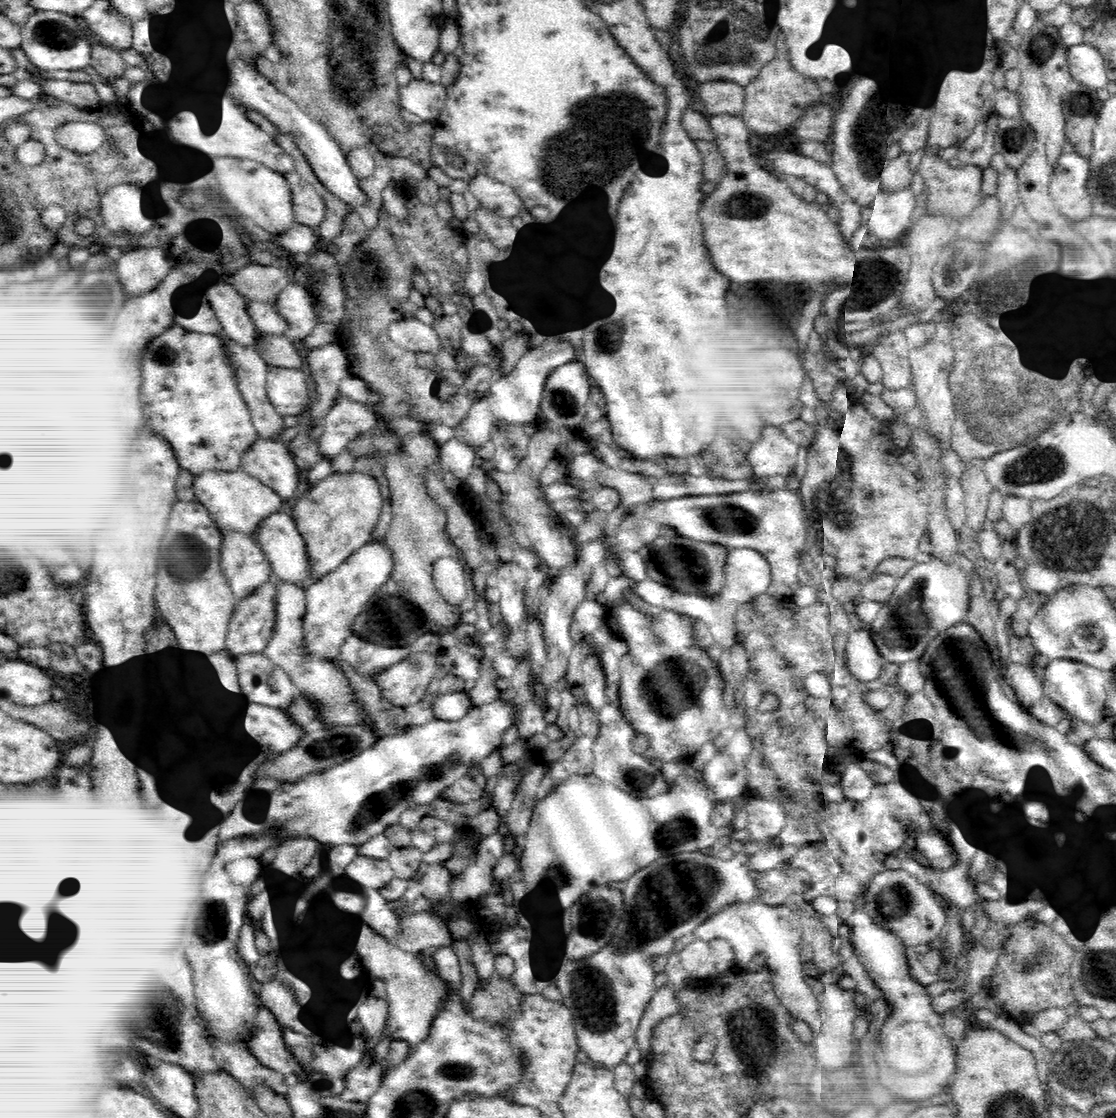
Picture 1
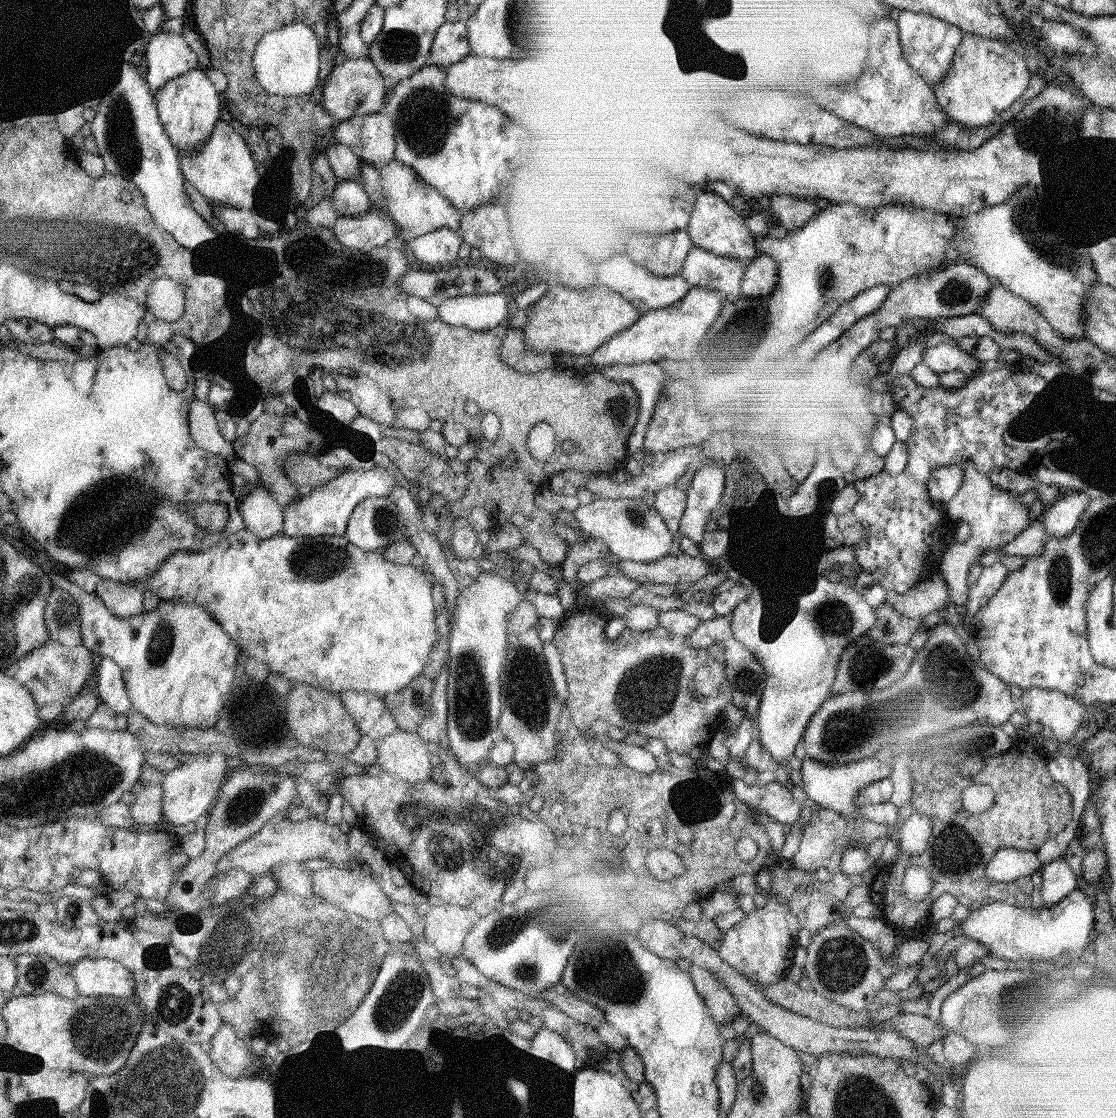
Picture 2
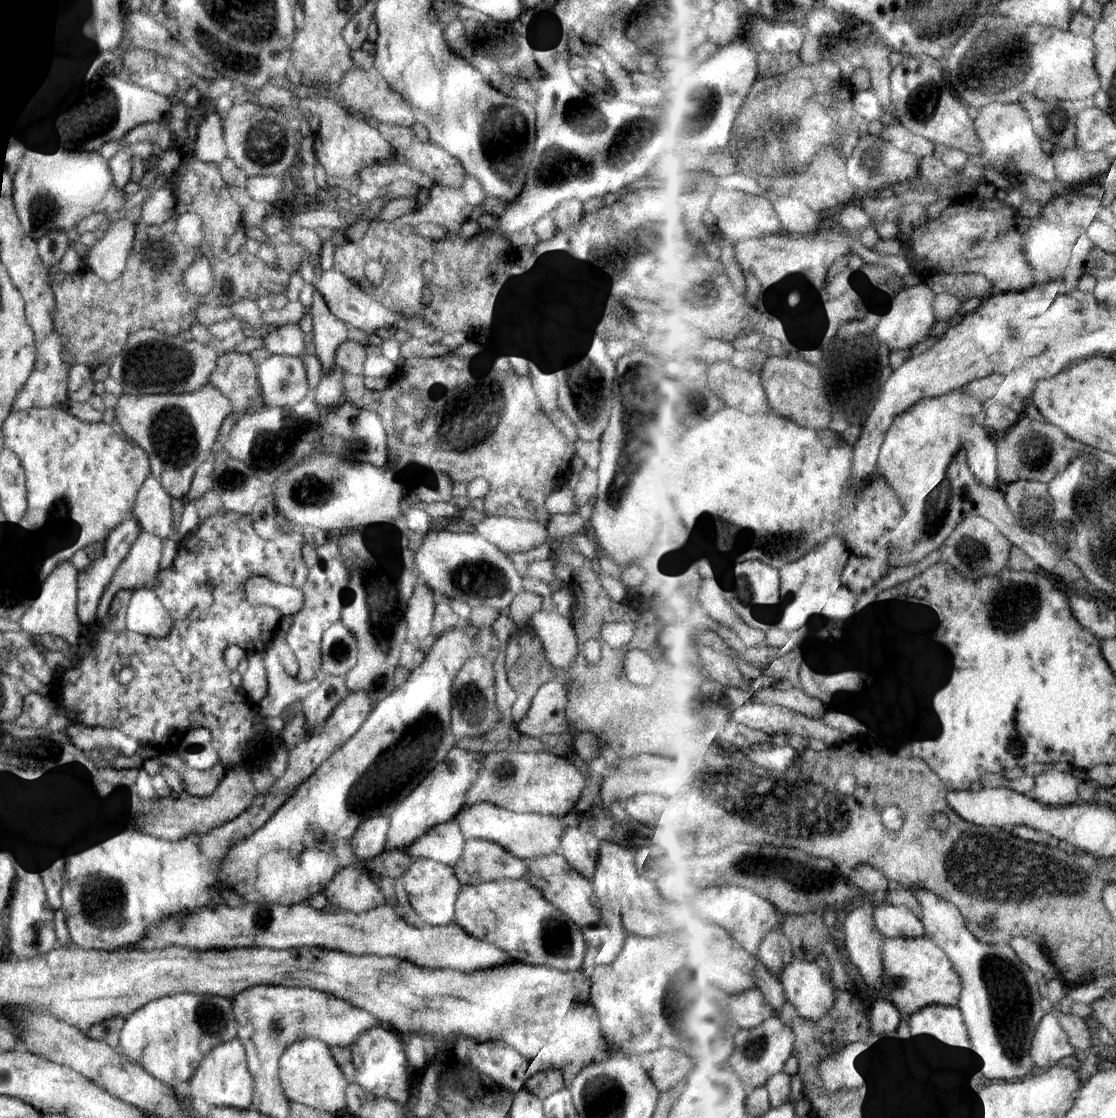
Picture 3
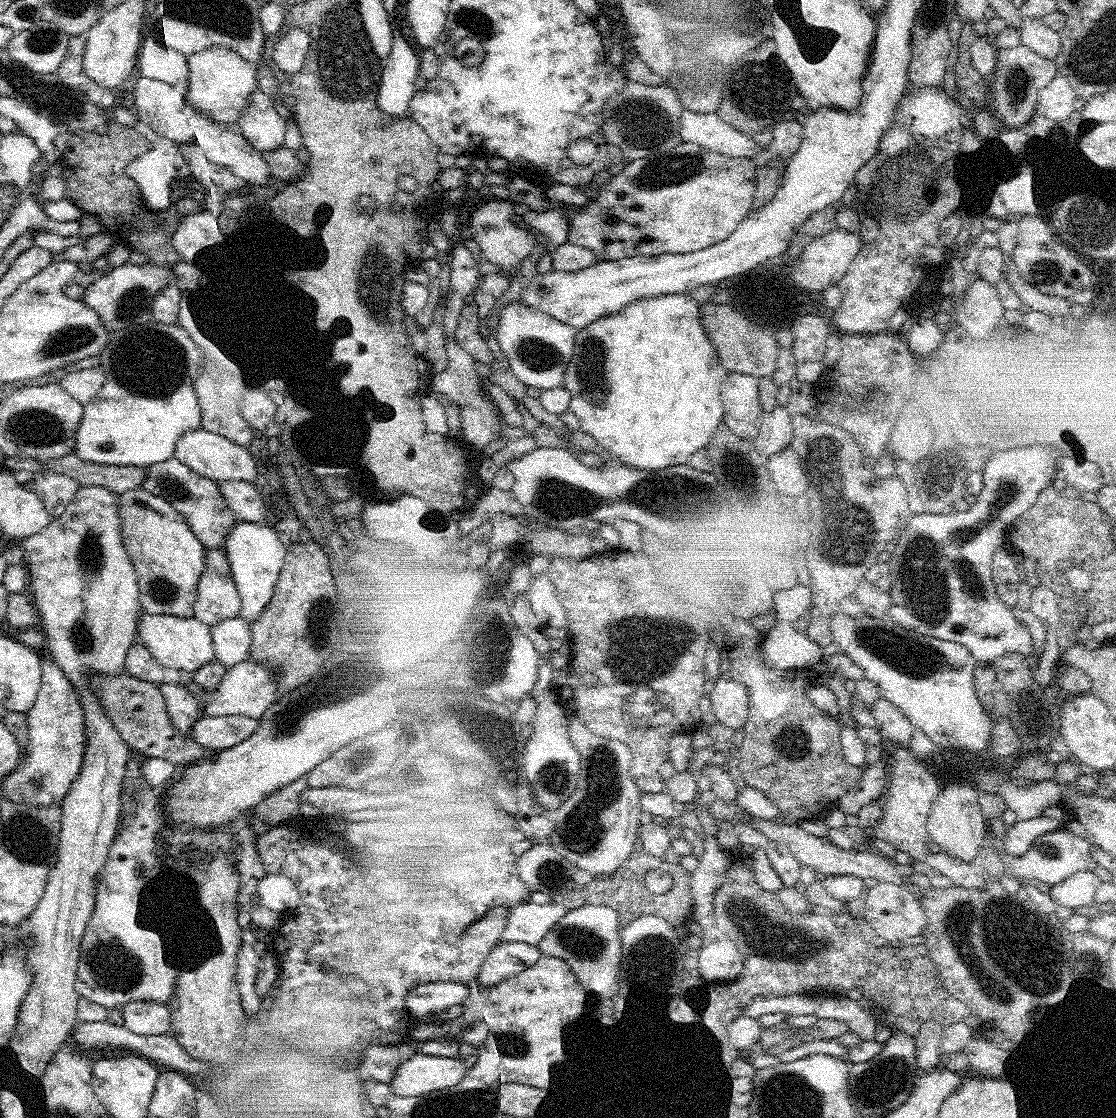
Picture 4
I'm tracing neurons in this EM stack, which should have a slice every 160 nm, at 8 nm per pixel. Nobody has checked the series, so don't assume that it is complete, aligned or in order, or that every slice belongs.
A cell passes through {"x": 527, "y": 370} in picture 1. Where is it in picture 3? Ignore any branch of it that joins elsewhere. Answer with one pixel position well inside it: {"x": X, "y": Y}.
{"x": 809, "y": 587}

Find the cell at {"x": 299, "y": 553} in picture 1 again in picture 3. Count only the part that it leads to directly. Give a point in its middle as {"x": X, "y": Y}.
{"x": 580, "y": 849}

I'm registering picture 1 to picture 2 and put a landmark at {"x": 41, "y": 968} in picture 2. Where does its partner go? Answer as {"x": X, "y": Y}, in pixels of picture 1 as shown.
{"x": 1066, "y": 121}

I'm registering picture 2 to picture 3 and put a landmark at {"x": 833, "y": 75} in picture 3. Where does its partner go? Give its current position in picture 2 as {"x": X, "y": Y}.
{"x": 271, "y": 1026}

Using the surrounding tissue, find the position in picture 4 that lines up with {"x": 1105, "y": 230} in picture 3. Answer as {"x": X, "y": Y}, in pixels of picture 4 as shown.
{"x": 992, "y": 48}

